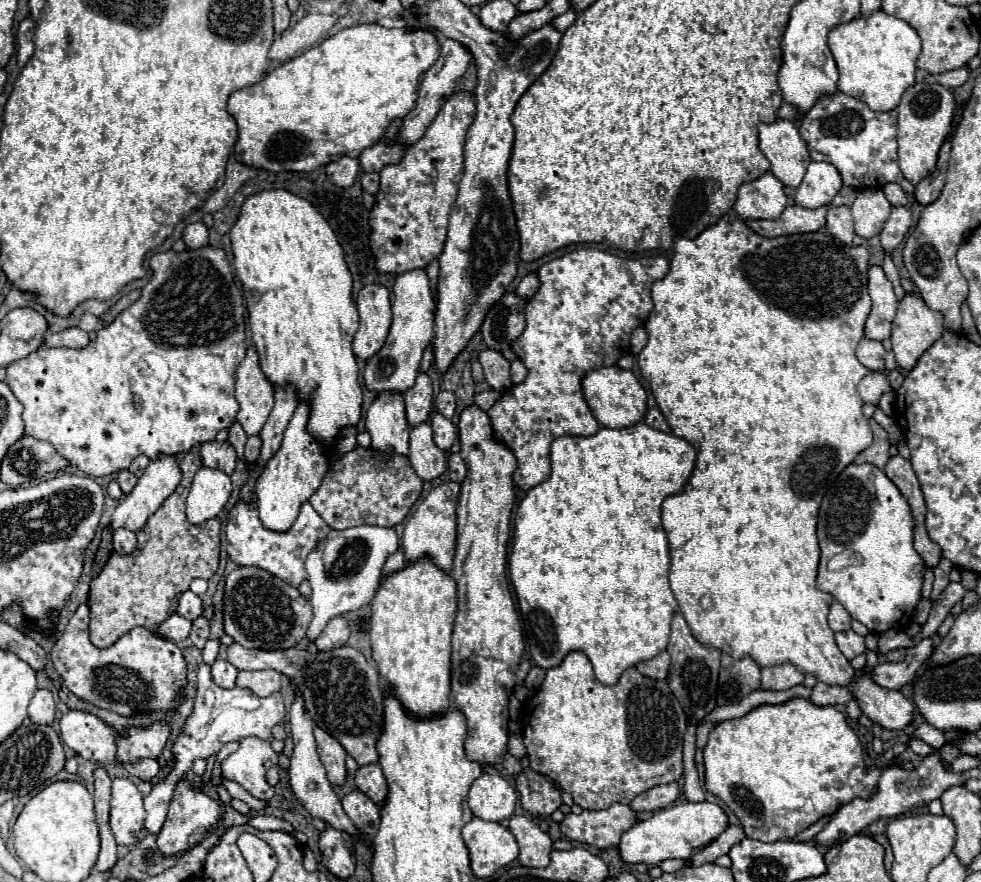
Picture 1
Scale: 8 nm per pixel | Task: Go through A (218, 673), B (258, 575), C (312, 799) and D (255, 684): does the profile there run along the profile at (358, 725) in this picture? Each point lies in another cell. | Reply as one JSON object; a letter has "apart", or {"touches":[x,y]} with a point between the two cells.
{"A":{"touches":[233,665]},"B":{"touches":[264,648]},"C":{"touches":[305,708]},"D":{"touches":[261,669]}}

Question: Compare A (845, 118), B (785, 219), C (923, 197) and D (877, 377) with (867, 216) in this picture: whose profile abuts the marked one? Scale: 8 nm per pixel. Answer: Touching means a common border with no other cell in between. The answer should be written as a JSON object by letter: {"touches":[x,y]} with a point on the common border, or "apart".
{"A":{"touches":[869,188]},"B":"apart","C":"apart","D":"apart"}

